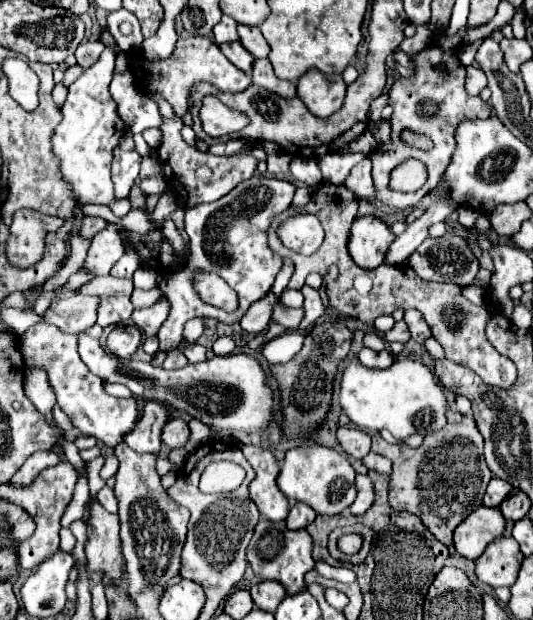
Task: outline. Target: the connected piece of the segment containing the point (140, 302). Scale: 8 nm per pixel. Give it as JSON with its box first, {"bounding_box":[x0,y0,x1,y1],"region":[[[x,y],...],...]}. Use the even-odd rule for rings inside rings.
{"bounding_box":[132,288,162,308],"region":[[[134,288],[132,304],[134,304],[134,308],[146,308],[146,306],[152,306],[154,302],[158,302],[160,296],[162,296],[162,292],[160,294],[148,294],[148,292],[142,292],[142,290]]]}

